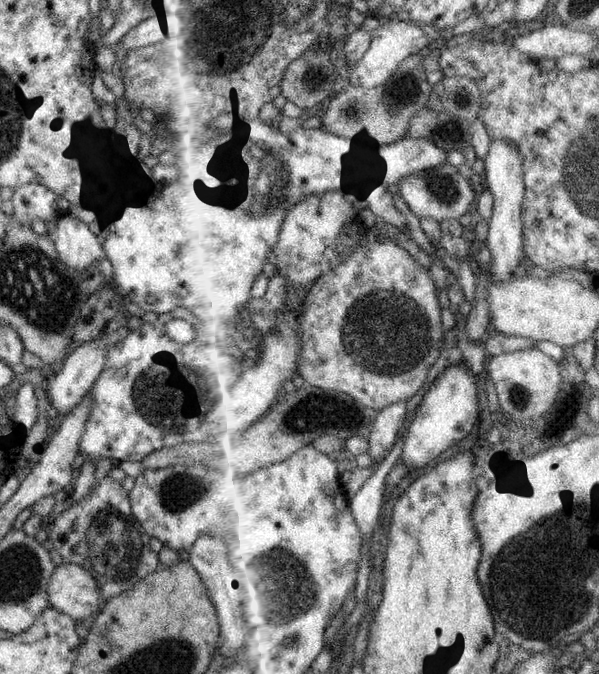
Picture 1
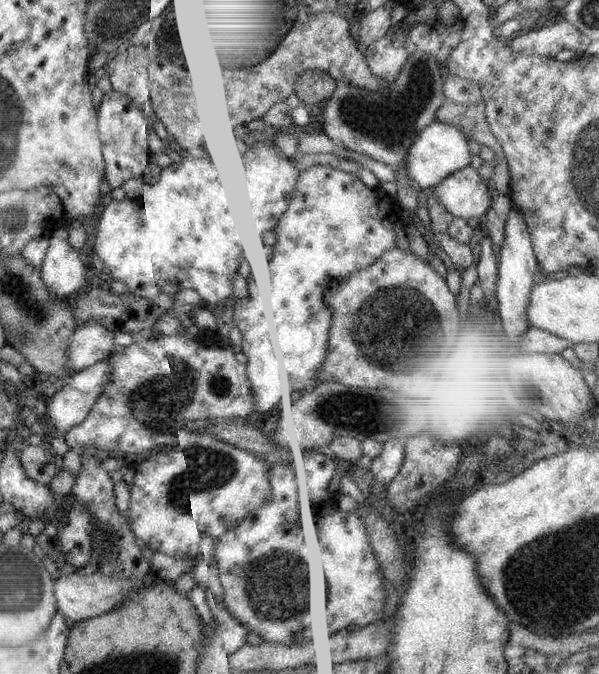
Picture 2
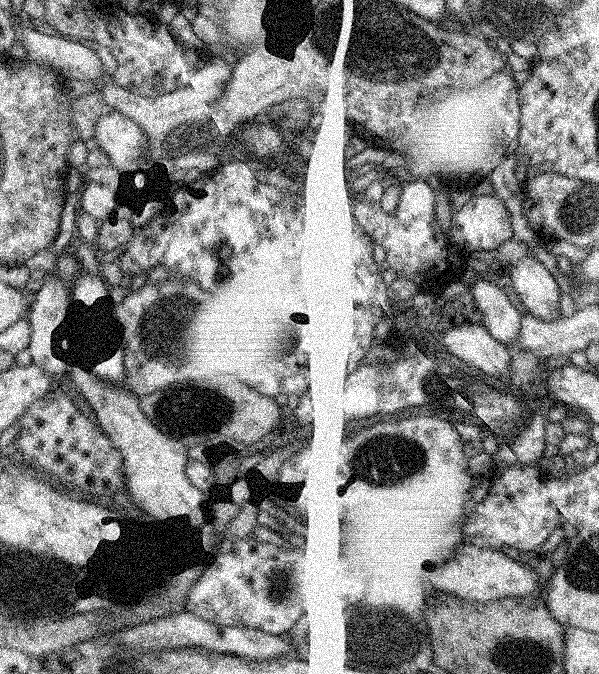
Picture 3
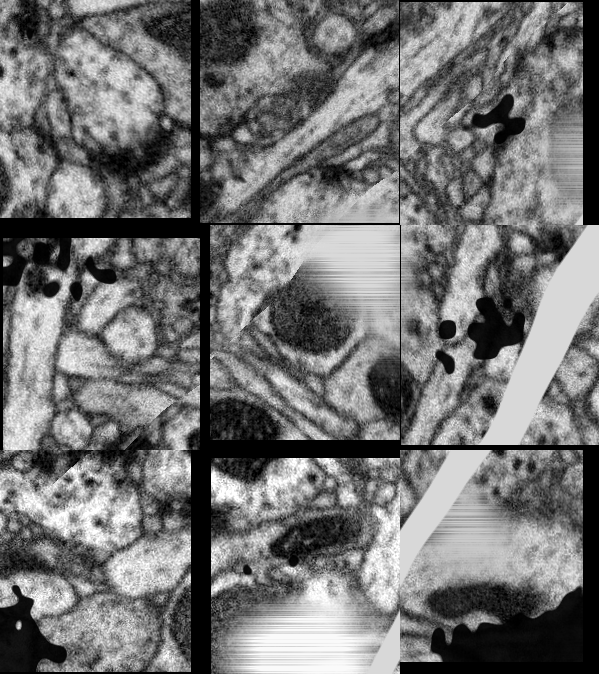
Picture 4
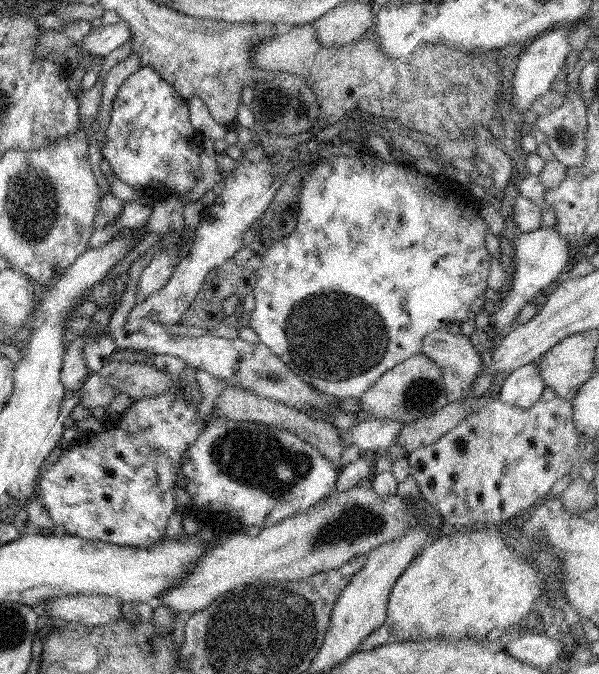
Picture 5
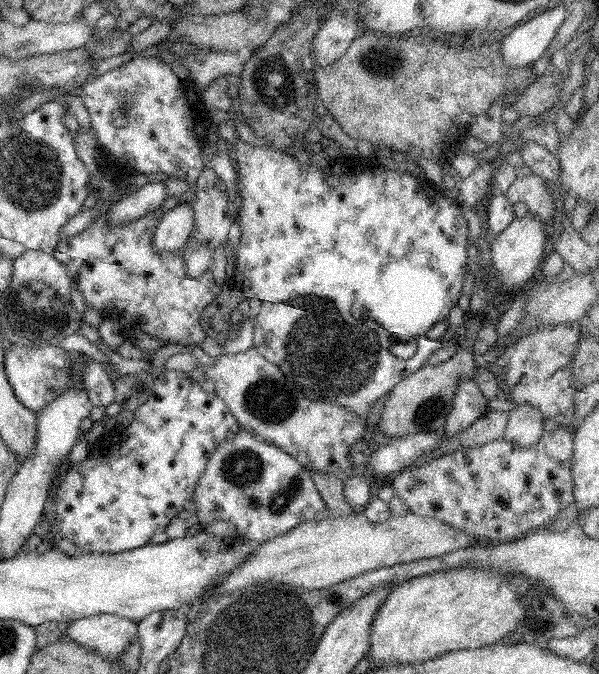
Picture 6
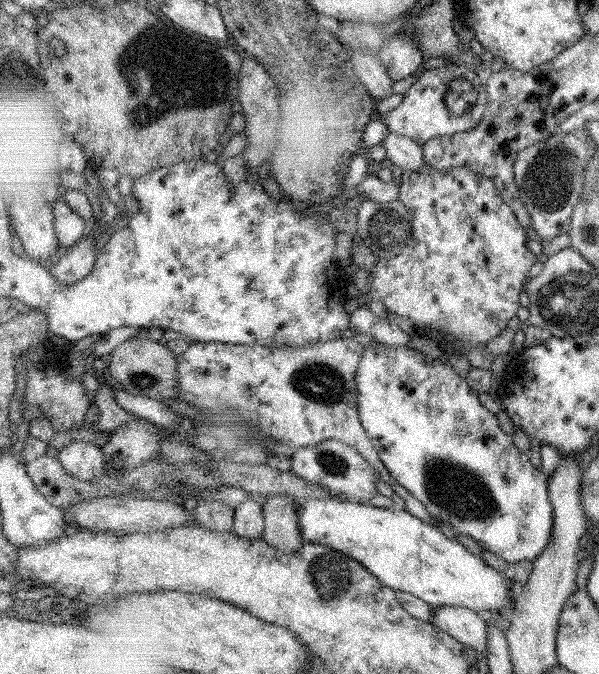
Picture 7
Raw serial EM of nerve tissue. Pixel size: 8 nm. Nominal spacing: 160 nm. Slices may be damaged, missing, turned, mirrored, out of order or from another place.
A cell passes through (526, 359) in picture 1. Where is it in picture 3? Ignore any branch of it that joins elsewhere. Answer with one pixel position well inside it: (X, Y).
(5, 397)

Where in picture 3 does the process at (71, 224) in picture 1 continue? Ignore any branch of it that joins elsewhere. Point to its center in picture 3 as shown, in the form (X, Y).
(538, 290)

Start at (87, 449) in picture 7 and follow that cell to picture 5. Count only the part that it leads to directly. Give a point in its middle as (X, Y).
(522, 387)

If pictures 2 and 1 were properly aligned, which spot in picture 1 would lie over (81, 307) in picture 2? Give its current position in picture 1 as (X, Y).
(99, 301)

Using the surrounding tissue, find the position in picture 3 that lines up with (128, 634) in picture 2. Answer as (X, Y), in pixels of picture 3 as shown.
(480, 611)

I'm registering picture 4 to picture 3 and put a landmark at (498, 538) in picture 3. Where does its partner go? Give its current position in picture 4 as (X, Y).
(109, 531)

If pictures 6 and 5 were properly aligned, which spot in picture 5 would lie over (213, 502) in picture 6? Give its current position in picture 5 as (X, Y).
(219, 491)

